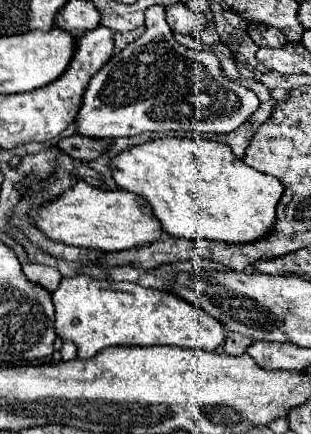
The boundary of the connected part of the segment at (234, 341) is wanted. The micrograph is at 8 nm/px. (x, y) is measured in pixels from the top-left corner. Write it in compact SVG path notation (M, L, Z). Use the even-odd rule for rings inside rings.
M227 332L225 342L223 342L223 352L239 356L249 348L249 344L251 344L251 338L245 338L245 336L235 334L235 332Z

